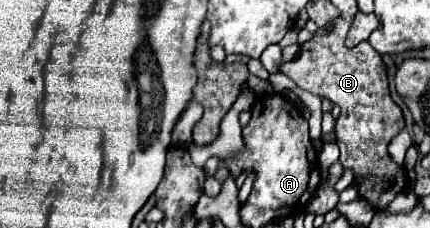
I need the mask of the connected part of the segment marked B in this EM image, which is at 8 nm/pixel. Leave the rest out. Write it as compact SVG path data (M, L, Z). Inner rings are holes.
M341 16L331 20L329 26L331 30L327 34L315 34L311 40L303 42L299 56L293 62L283 64L281 72L299 88L339 104L341 114L335 124L335 134L341 150L341 164L355 172L359 194L369 200L373 208L382 210L389 200L387 194L391 194L393 200L397 192L407 188L405 170L397 166L387 152L393 136L405 128L405 118L389 94L387 68L381 54L377 54L369 42L347 48L343 42L351 24Z

